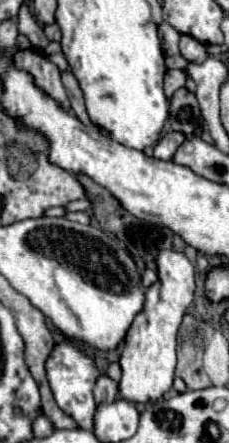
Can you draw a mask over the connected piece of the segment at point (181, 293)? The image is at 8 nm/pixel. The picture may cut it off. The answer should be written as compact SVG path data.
M161 250L157 256L157 272L159 282L147 288L145 310L133 320L119 358L123 374L119 380L117 398L125 398L135 404L155 402L171 390L175 372L177 328L187 306L193 302L195 292L195 268L185 258L185 254L175 250Z

